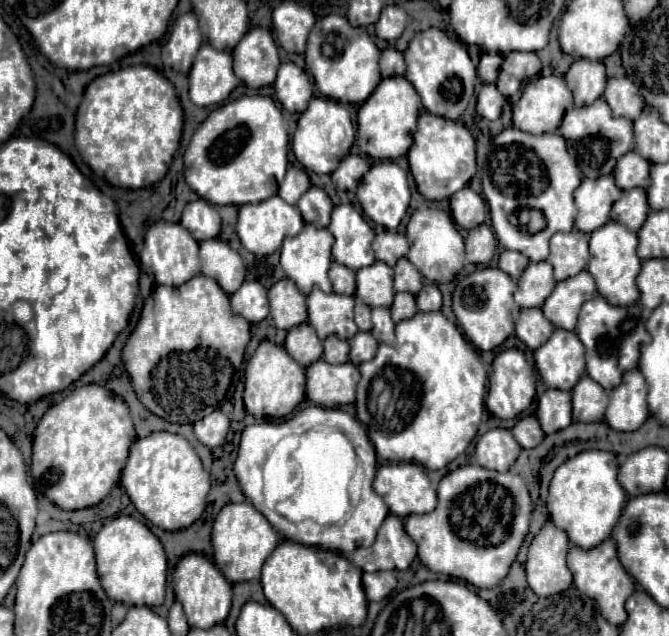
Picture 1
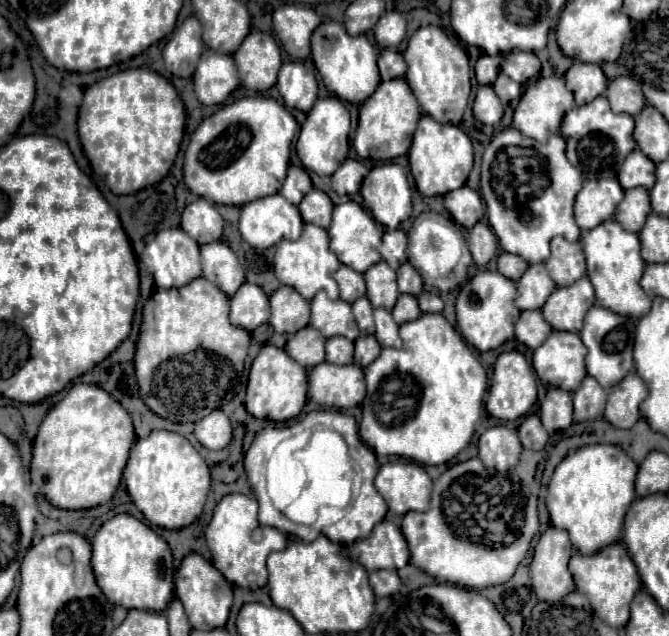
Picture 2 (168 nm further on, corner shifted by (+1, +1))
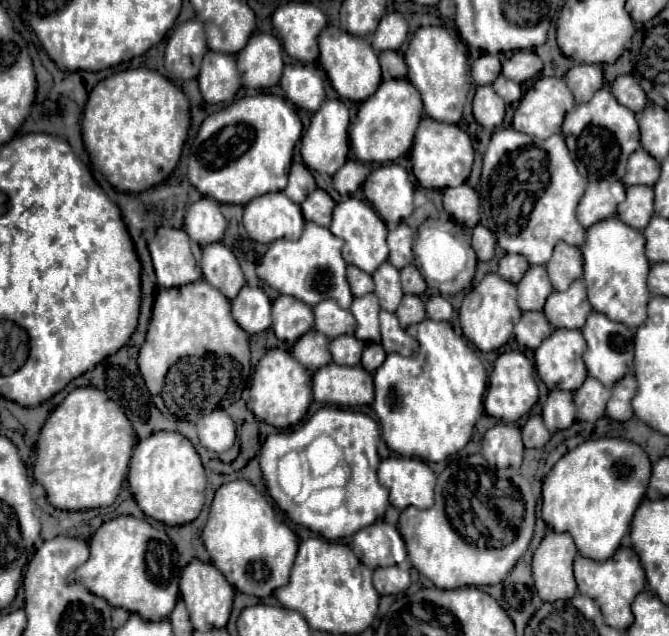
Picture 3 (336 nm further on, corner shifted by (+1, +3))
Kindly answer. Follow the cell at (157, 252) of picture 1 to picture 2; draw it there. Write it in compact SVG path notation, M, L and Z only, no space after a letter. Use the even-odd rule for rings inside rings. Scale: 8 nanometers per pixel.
M180 227L178 229L158 231L156 237L146 245L142 261L148 267L148 271L152 271L154 281L156 281L156 285L160 289L172 289L172 287L178 289L178 287L184 287L184 285L188 285L190 281L194 281L194 279L198 279L202 275L200 247Z

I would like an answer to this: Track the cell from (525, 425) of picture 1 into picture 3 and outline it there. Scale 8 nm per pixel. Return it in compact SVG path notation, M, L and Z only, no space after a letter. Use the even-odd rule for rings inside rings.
M532 415L526 425L522 427L522 441L524 441L524 447L532 449L532 447L544 447L550 439L550 433L548 429L544 427L544 421L540 415Z

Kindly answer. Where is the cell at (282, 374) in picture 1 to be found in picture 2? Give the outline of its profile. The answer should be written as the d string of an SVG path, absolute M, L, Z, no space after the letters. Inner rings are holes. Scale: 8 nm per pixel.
M264 345L250 369L246 401L244 401L246 411L256 419L282 423L300 415L306 403L306 391L308 391L306 369L302 365L296 365L296 361L292 361L292 357L288 357L284 349L278 349L274 345Z

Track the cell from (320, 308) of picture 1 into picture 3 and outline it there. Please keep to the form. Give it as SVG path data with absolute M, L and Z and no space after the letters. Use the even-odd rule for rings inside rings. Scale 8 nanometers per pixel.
M324 299L314 307L314 329L322 335L328 335L328 339L334 339L338 335L354 335L356 319L354 315L340 307L334 299Z

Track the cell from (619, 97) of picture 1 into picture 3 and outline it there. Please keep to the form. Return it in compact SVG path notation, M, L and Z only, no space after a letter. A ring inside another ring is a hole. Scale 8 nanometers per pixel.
M632 75L616 77L616 81L612 83L612 95L620 105L628 107L634 113L640 113L646 107L646 95L640 83L636 83L636 77Z

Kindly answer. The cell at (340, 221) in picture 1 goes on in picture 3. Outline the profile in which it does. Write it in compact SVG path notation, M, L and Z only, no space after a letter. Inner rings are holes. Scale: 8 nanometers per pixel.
M350 197L348 201L338 203L334 207L334 217L332 217L330 231L344 241L342 255L344 255L344 261L348 265L354 265L354 267L358 267L366 273L374 273L376 267L388 259L388 245L386 245L388 231L386 231L386 225L376 215L374 207L368 201Z

